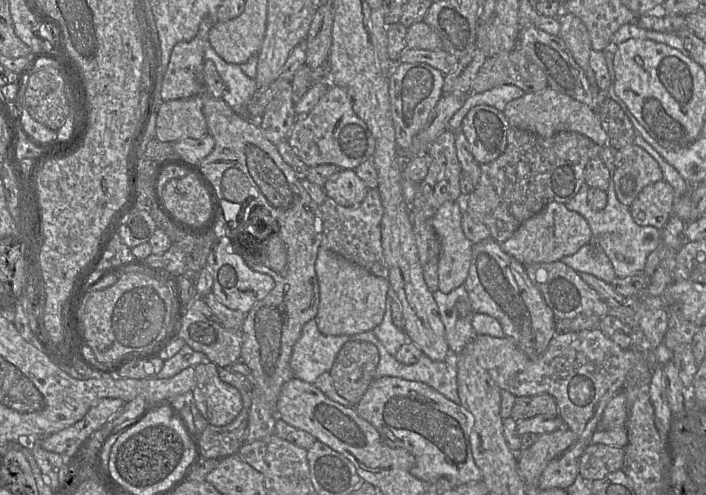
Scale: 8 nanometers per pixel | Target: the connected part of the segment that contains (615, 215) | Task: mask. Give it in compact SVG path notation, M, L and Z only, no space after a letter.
M610 176L610 182L608 189L606 191L607 194L607 204L604 209L595 211L590 208L587 202L587 195L588 195L589 187L584 182L577 194L570 199L568 202L565 203L565 206L568 210L577 212L581 216L583 216L586 221L588 222L595 244L601 248L608 256L610 263L613 266L613 269L615 271L615 275L619 278L625 278L630 275L633 275L637 272L643 271L646 260L648 255L654 251L661 242L661 231L658 228L655 228L653 226L641 226L638 225L632 218L630 207L627 207L623 205L617 198L616 192L614 189L613 181L611 181Z

